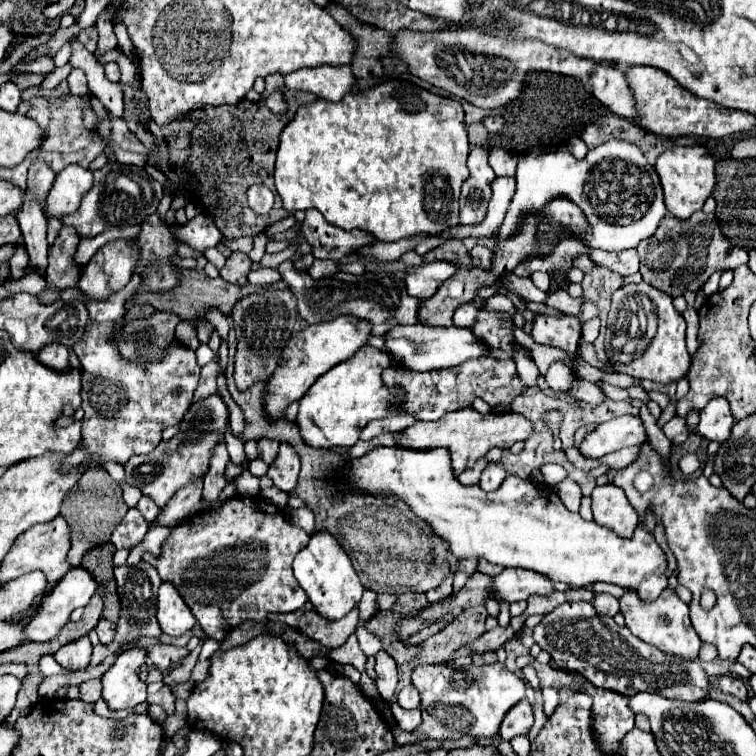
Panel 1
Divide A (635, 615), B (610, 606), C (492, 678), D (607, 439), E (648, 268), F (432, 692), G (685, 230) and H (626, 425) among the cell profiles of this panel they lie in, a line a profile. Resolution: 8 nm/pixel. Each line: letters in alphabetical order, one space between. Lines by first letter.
A
B
C F
D H
E G

